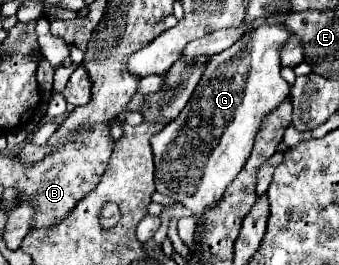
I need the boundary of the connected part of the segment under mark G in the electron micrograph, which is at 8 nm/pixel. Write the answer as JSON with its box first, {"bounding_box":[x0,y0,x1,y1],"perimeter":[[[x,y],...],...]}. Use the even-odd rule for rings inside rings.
{"bounding_box":[150,25,290,219],"perimeter":[[[262,25],[260,29],[248,29],[248,33],[240,41],[236,41],[236,45],[232,45],[224,53],[214,55],[212,61],[208,61],[204,77],[200,79],[200,85],[196,87],[192,101],[188,101],[188,105],[172,123],[168,123],[162,131],[158,131],[150,139],[156,165],[154,171],[156,191],[192,209],[196,219],[202,219],[204,209],[208,205],[220,201],[228,183],[232,183],[232,179],[240,173],[246,159],[250,157],[254,137],[264,117],[272,109],[276,109],[280,101],[288,97],[290,85],[280,77],[280,55],[278,55],[280,43],[284,43],[288,37],[290,37],[288,29],[280,29],[278,25],[274,27]]]}

